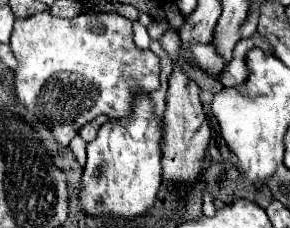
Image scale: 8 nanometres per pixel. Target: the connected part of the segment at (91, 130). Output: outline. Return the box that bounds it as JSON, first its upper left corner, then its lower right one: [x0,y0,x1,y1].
[79,116,109,142]

